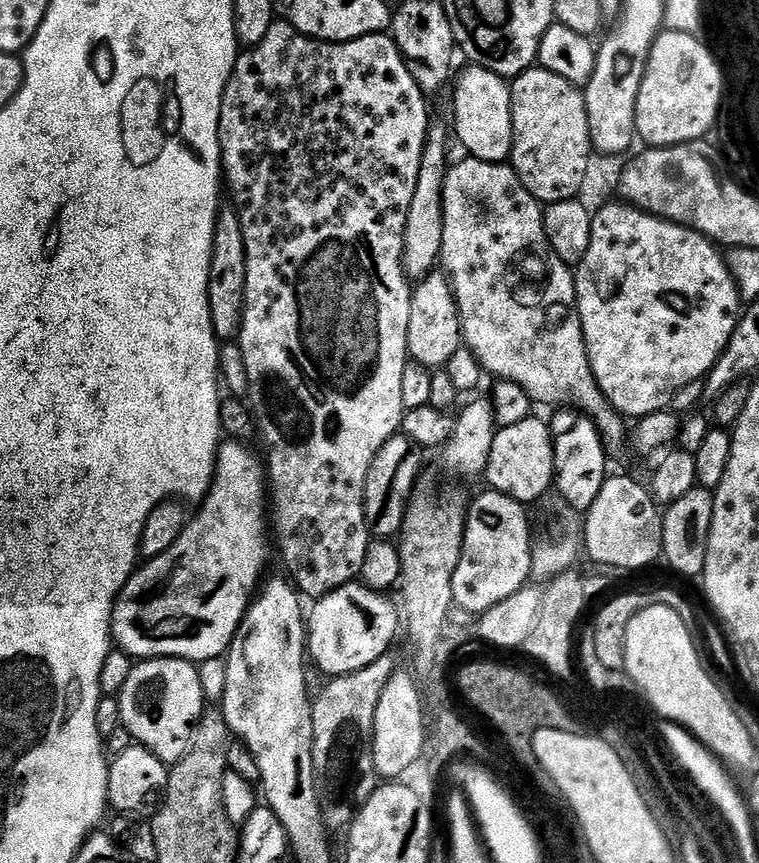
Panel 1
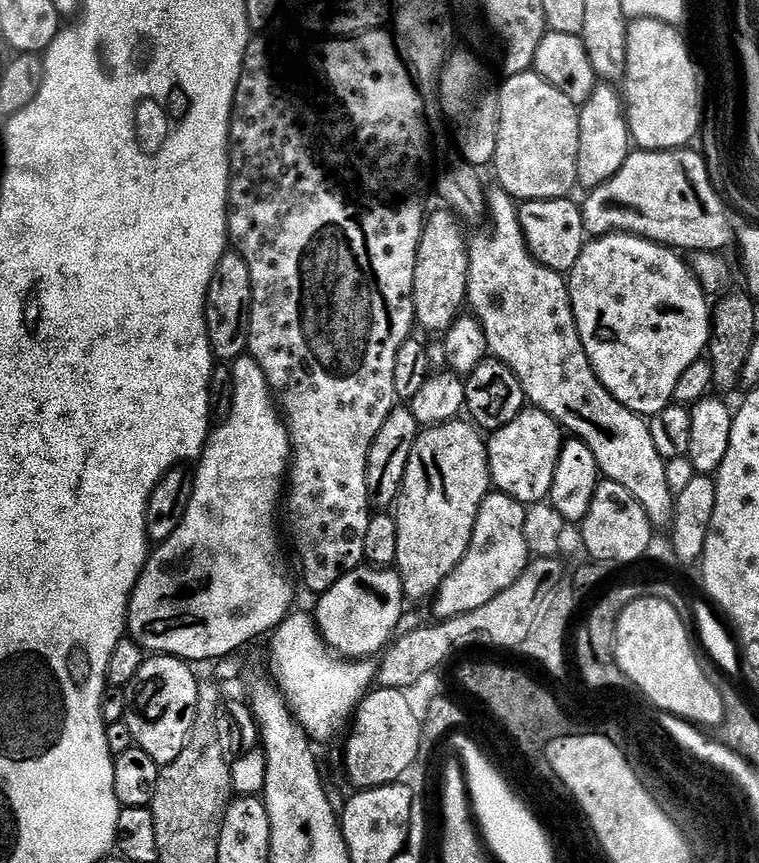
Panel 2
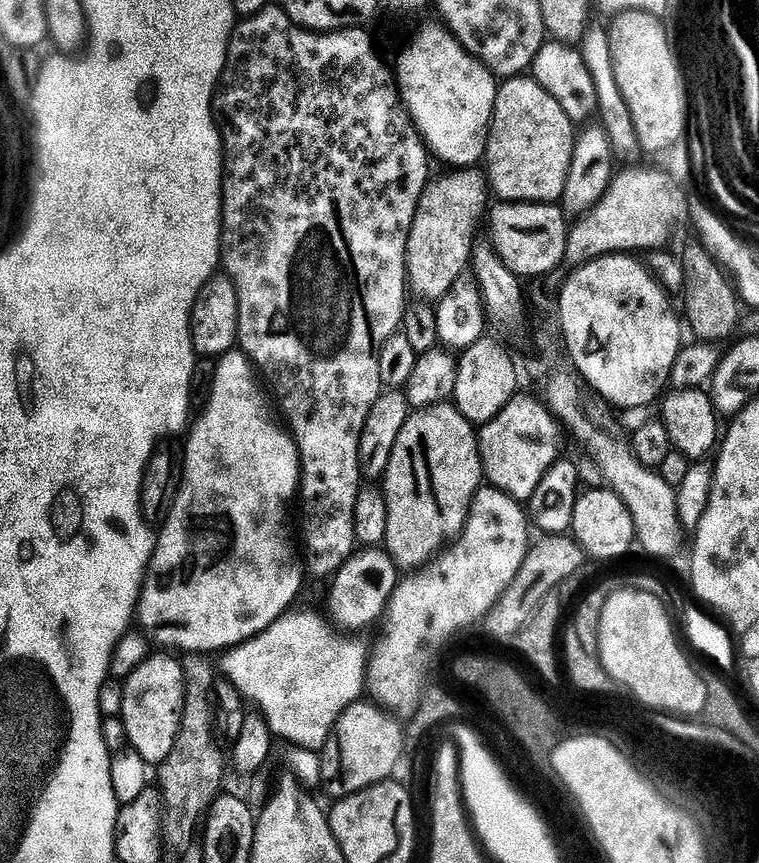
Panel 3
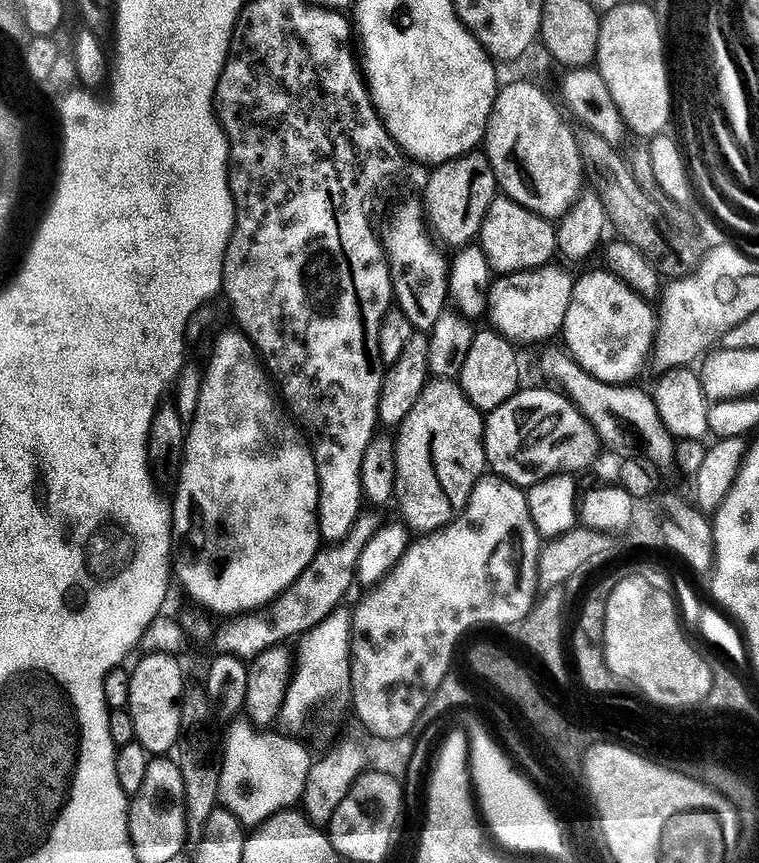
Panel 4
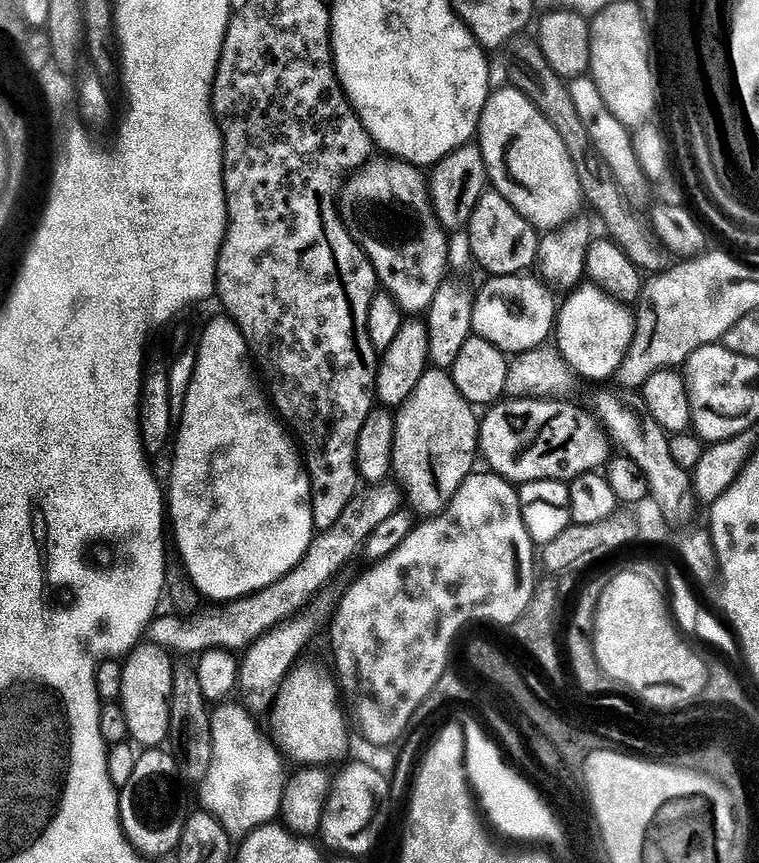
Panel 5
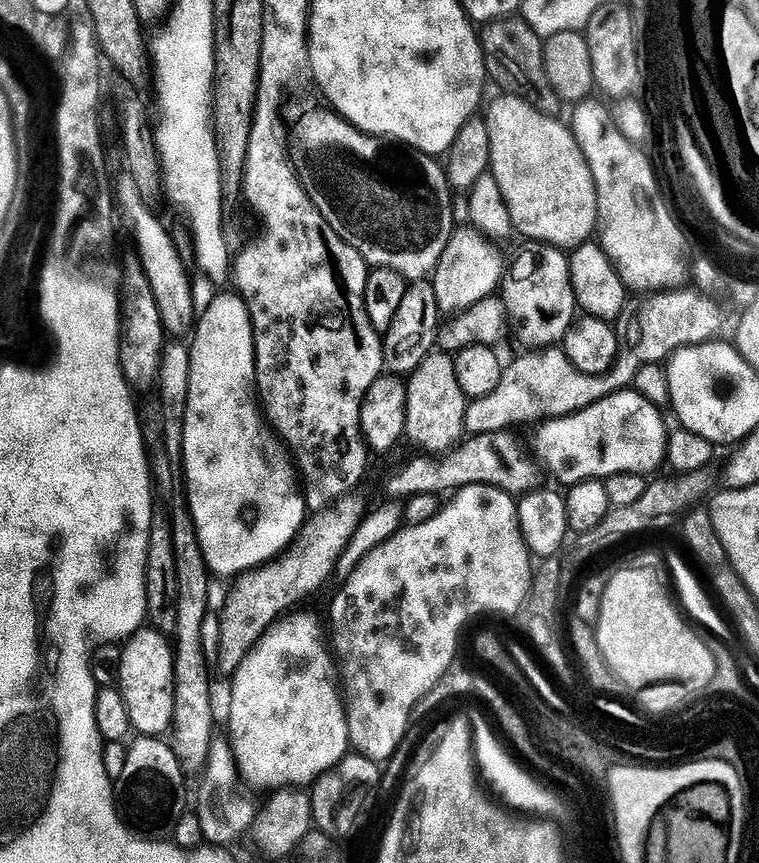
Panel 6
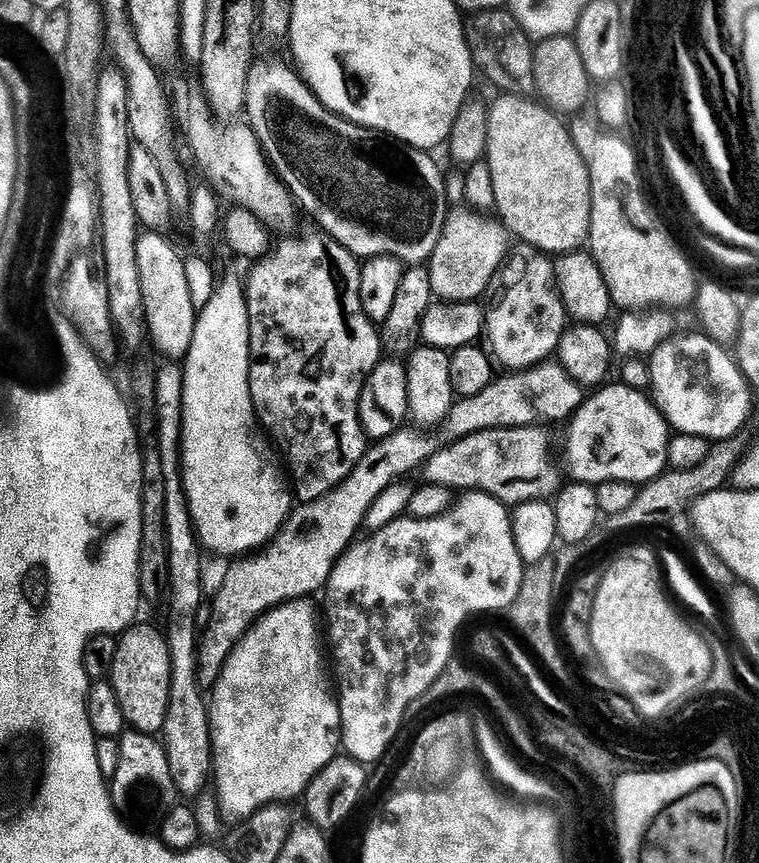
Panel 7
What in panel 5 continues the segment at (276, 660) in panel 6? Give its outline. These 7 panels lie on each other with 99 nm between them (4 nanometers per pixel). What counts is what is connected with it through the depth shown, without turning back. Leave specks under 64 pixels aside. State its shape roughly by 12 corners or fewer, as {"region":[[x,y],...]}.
{"region":[[300,662],[275,693],[270,736],[296,766],[347,753],[337,677]]}

